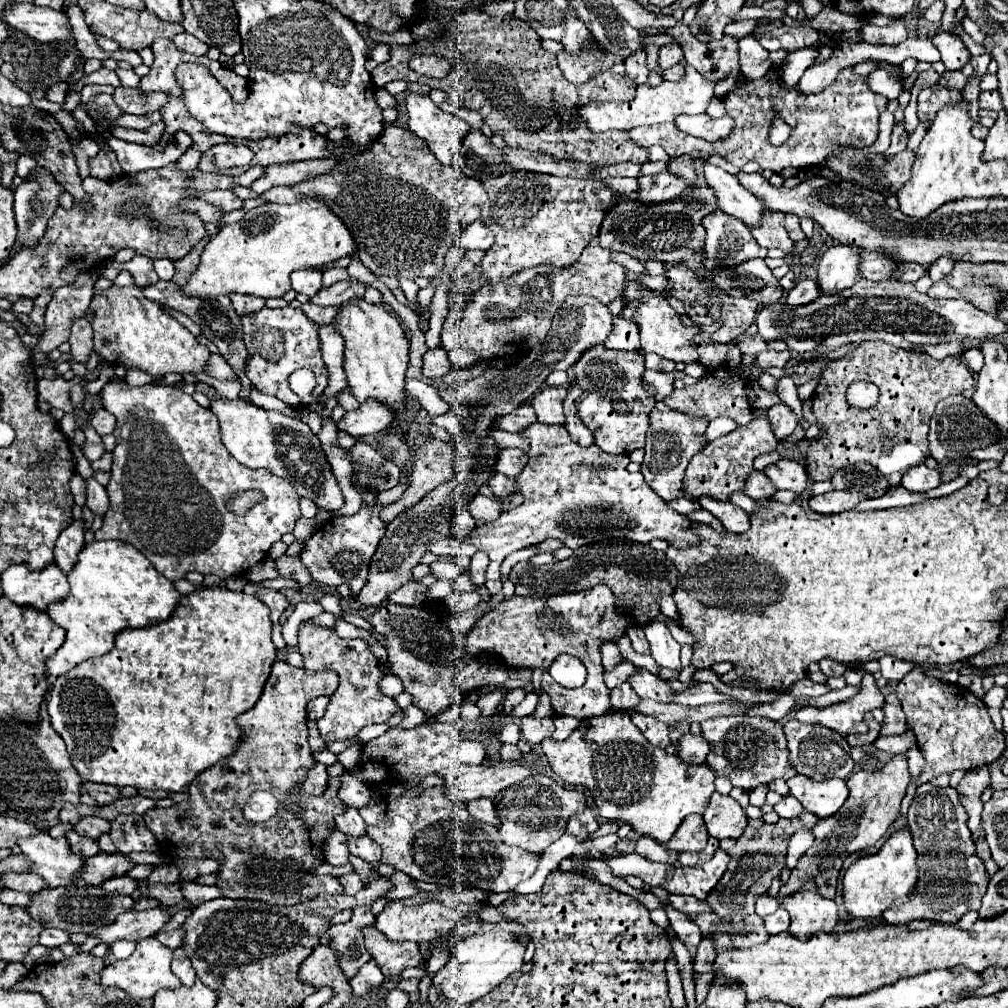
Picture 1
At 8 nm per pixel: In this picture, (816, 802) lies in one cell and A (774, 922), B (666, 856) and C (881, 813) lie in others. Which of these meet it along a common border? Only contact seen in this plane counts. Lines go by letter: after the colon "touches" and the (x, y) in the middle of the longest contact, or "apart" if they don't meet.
A: apart
B: apart
C: touches (842, 805)

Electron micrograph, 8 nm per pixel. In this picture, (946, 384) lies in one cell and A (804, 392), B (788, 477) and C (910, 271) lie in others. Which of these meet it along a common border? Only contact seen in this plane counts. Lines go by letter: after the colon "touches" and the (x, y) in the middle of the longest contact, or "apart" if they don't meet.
A: touches (814, 390)
B: touches (806, 471)
C: apart

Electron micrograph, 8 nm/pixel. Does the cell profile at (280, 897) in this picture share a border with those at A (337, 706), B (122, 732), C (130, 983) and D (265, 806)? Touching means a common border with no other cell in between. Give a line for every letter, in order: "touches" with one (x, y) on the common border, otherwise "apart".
A: touches (330, 670)
B: touches (237, 726)
C: apart
D: touches (246, 801)

